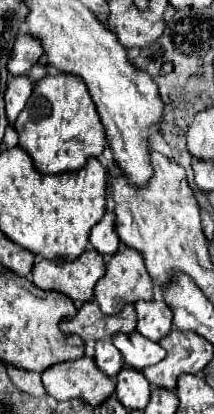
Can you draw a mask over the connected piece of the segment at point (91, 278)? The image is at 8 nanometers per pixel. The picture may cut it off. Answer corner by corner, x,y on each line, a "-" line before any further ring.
86,250
74,262
56,264
40,258
32,270
32,282
42,290
62,292
78,304
90,302
96,282
104,276
104,258
96,250

